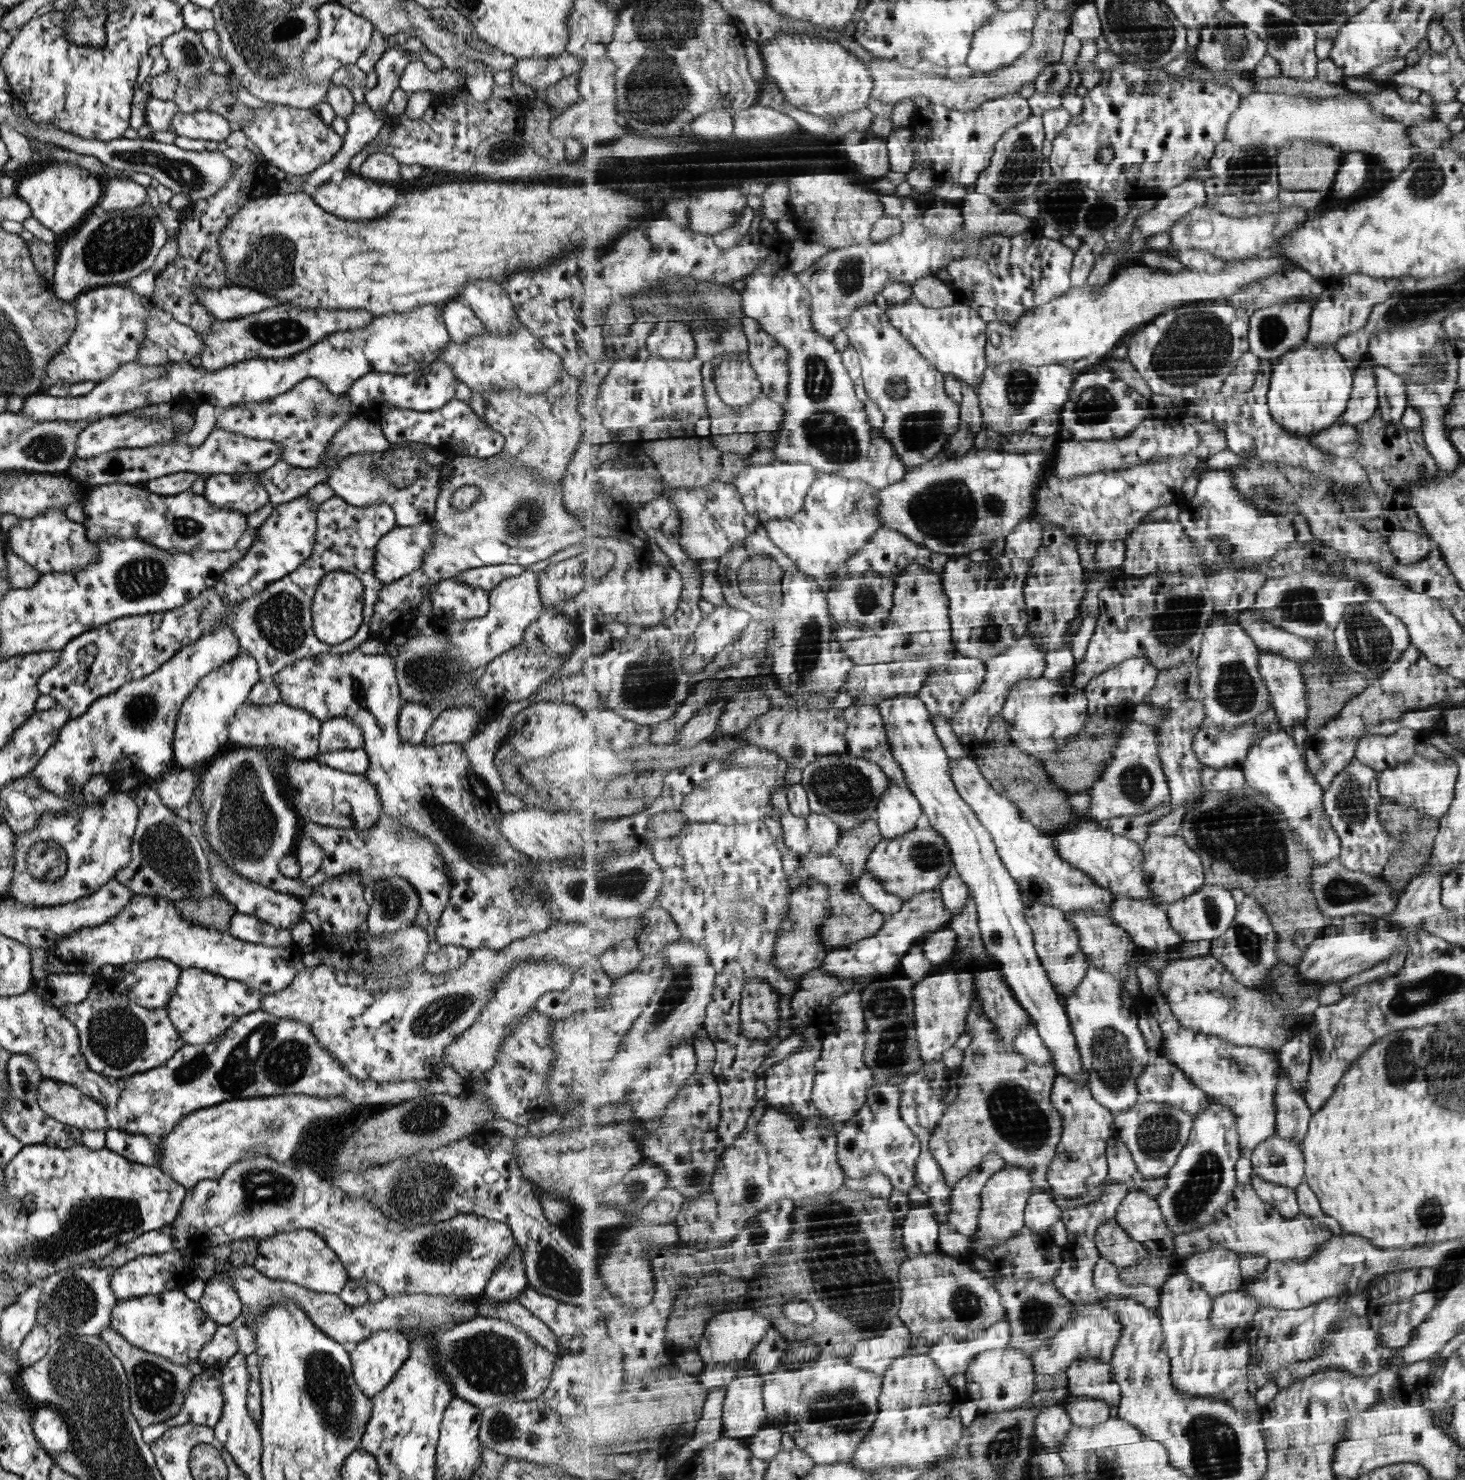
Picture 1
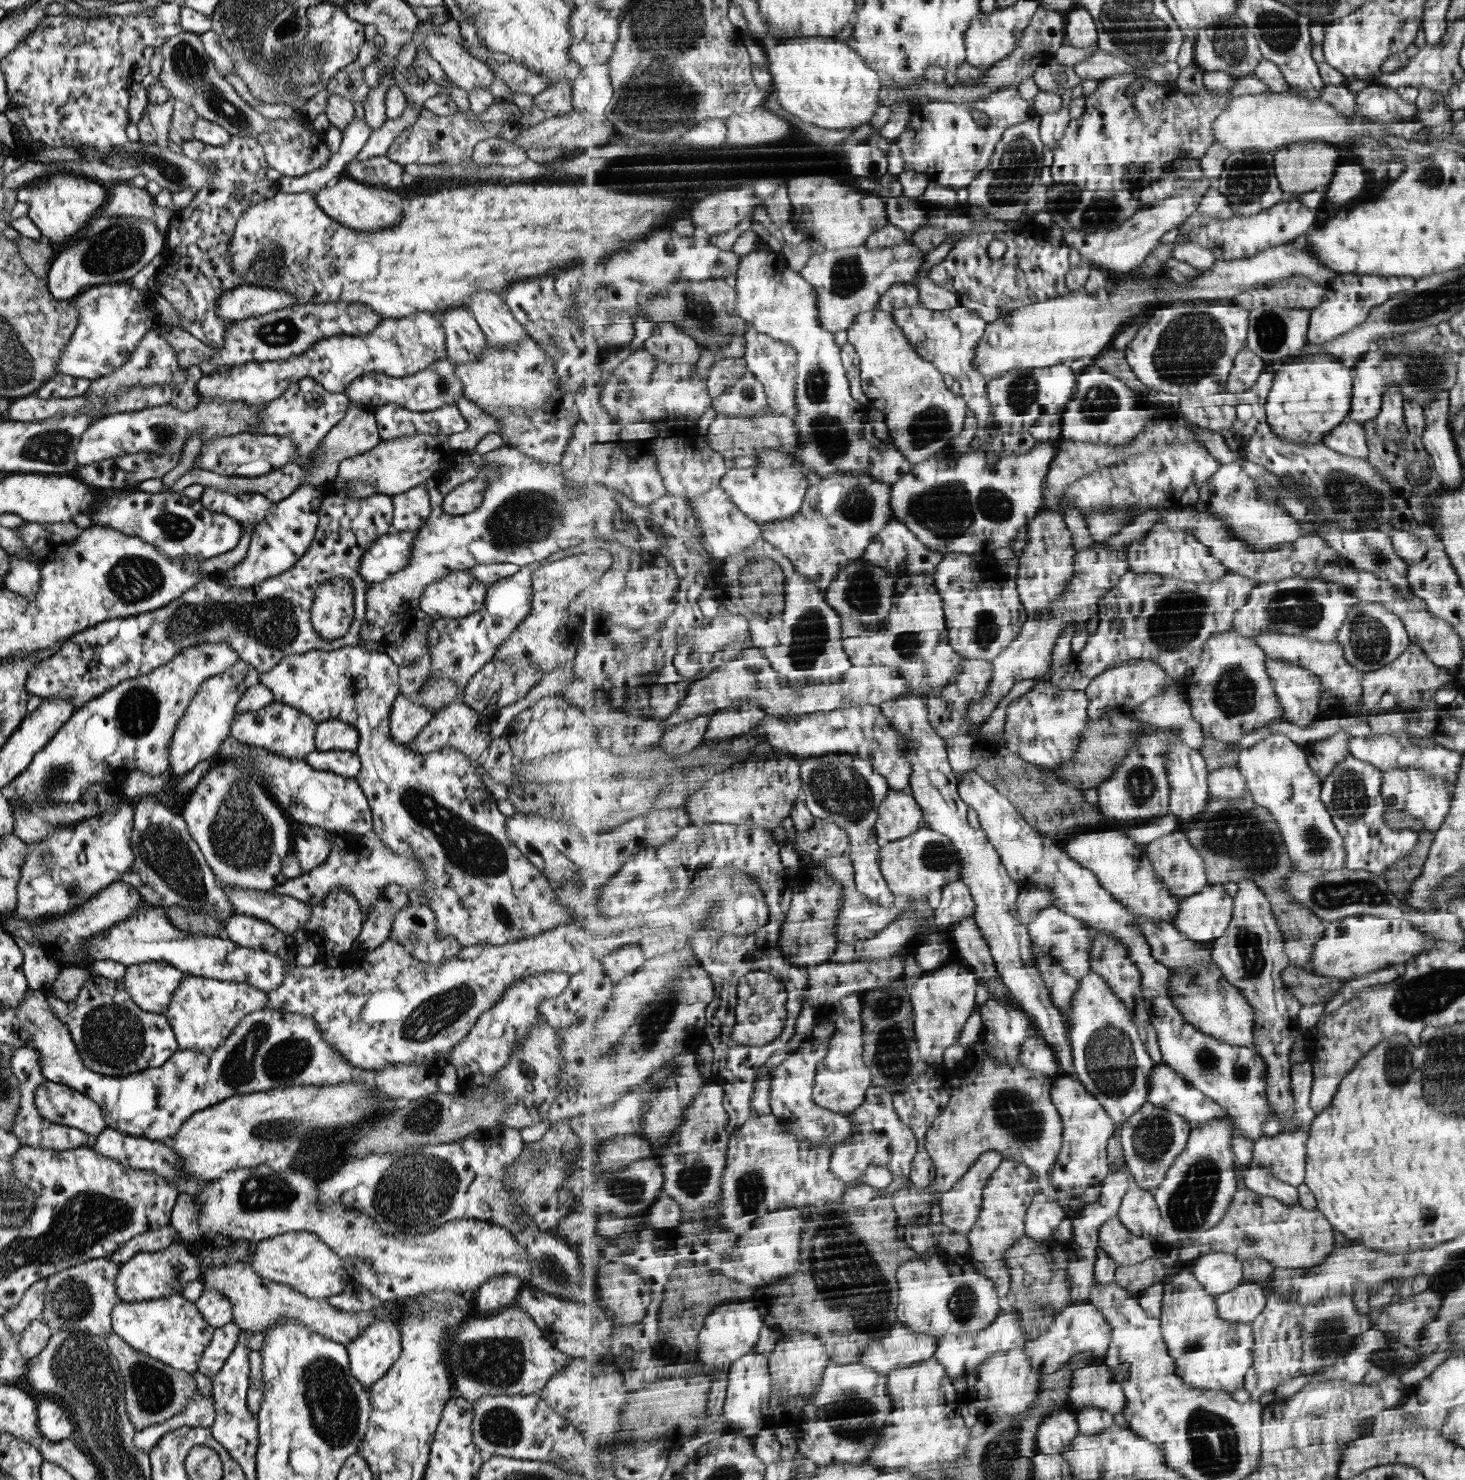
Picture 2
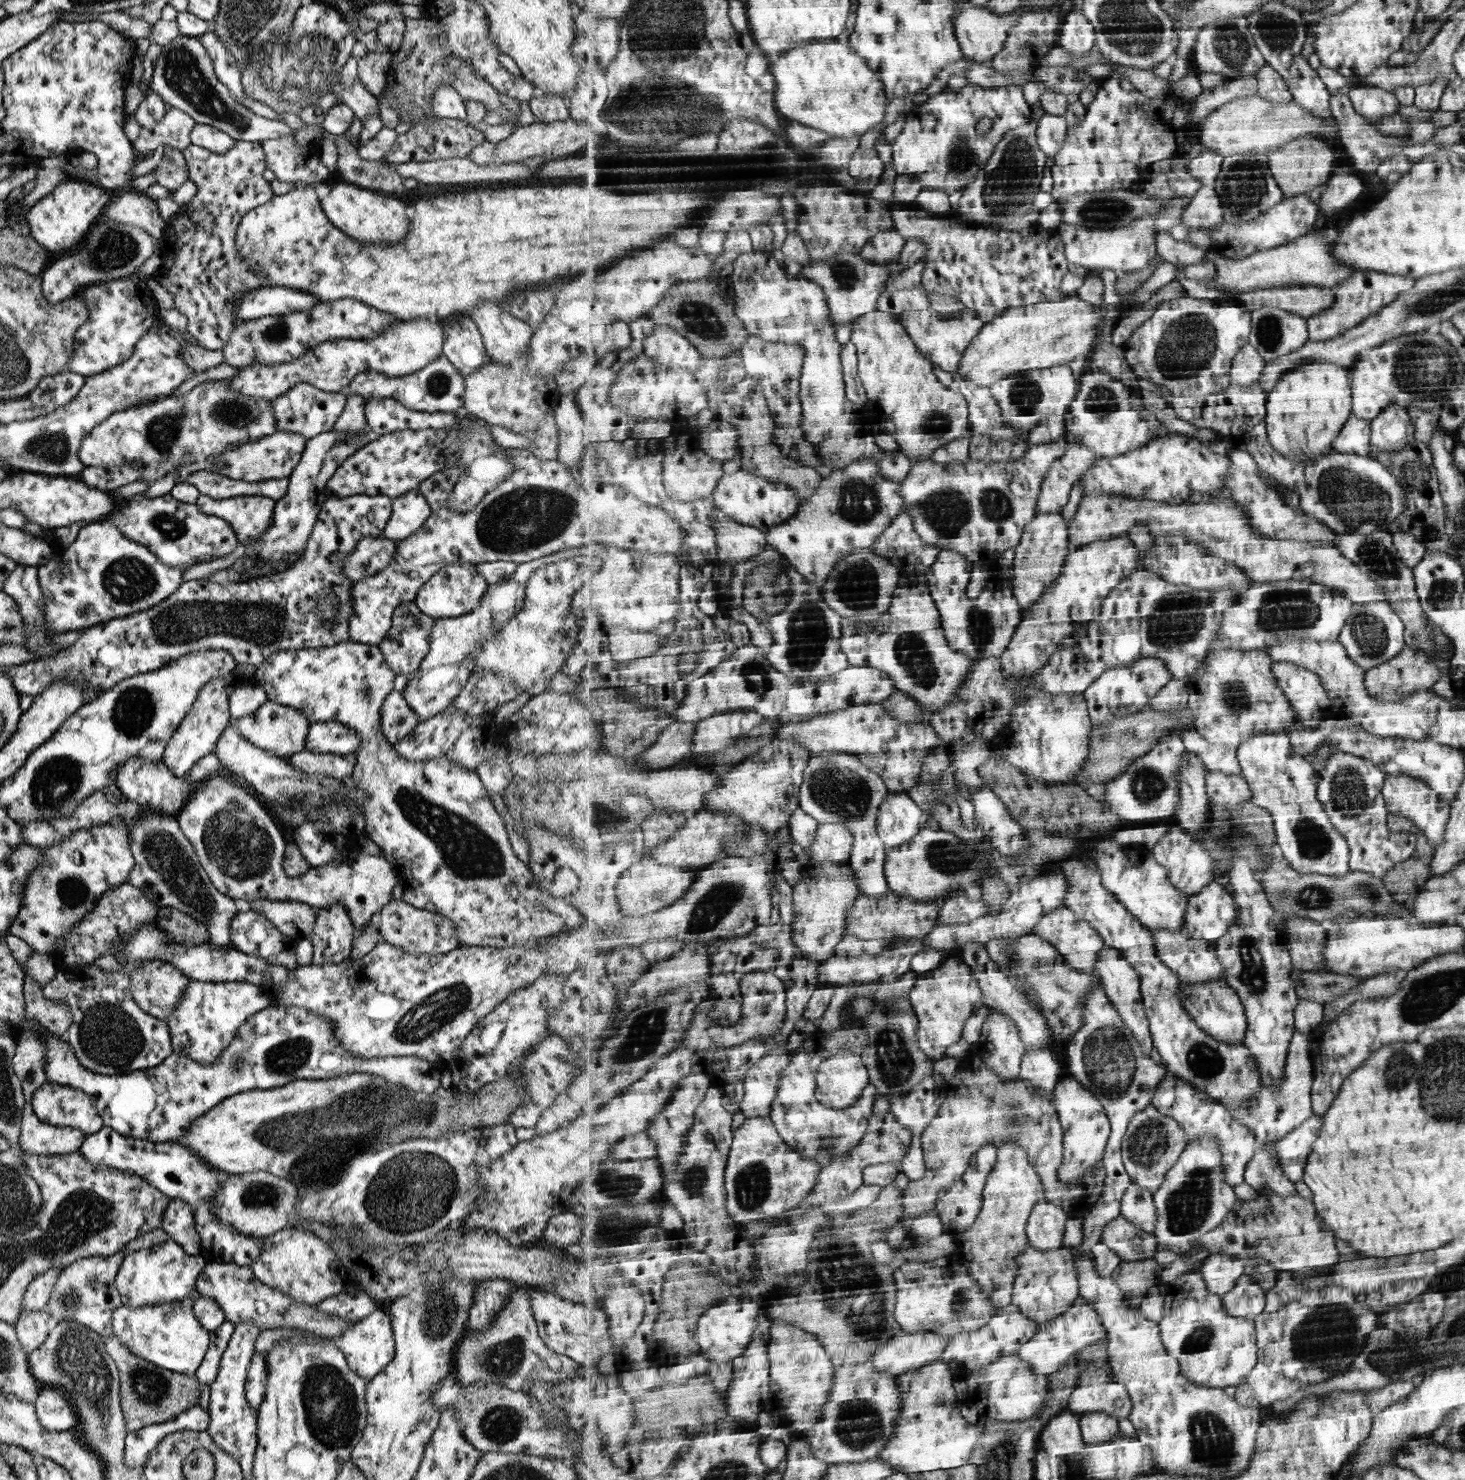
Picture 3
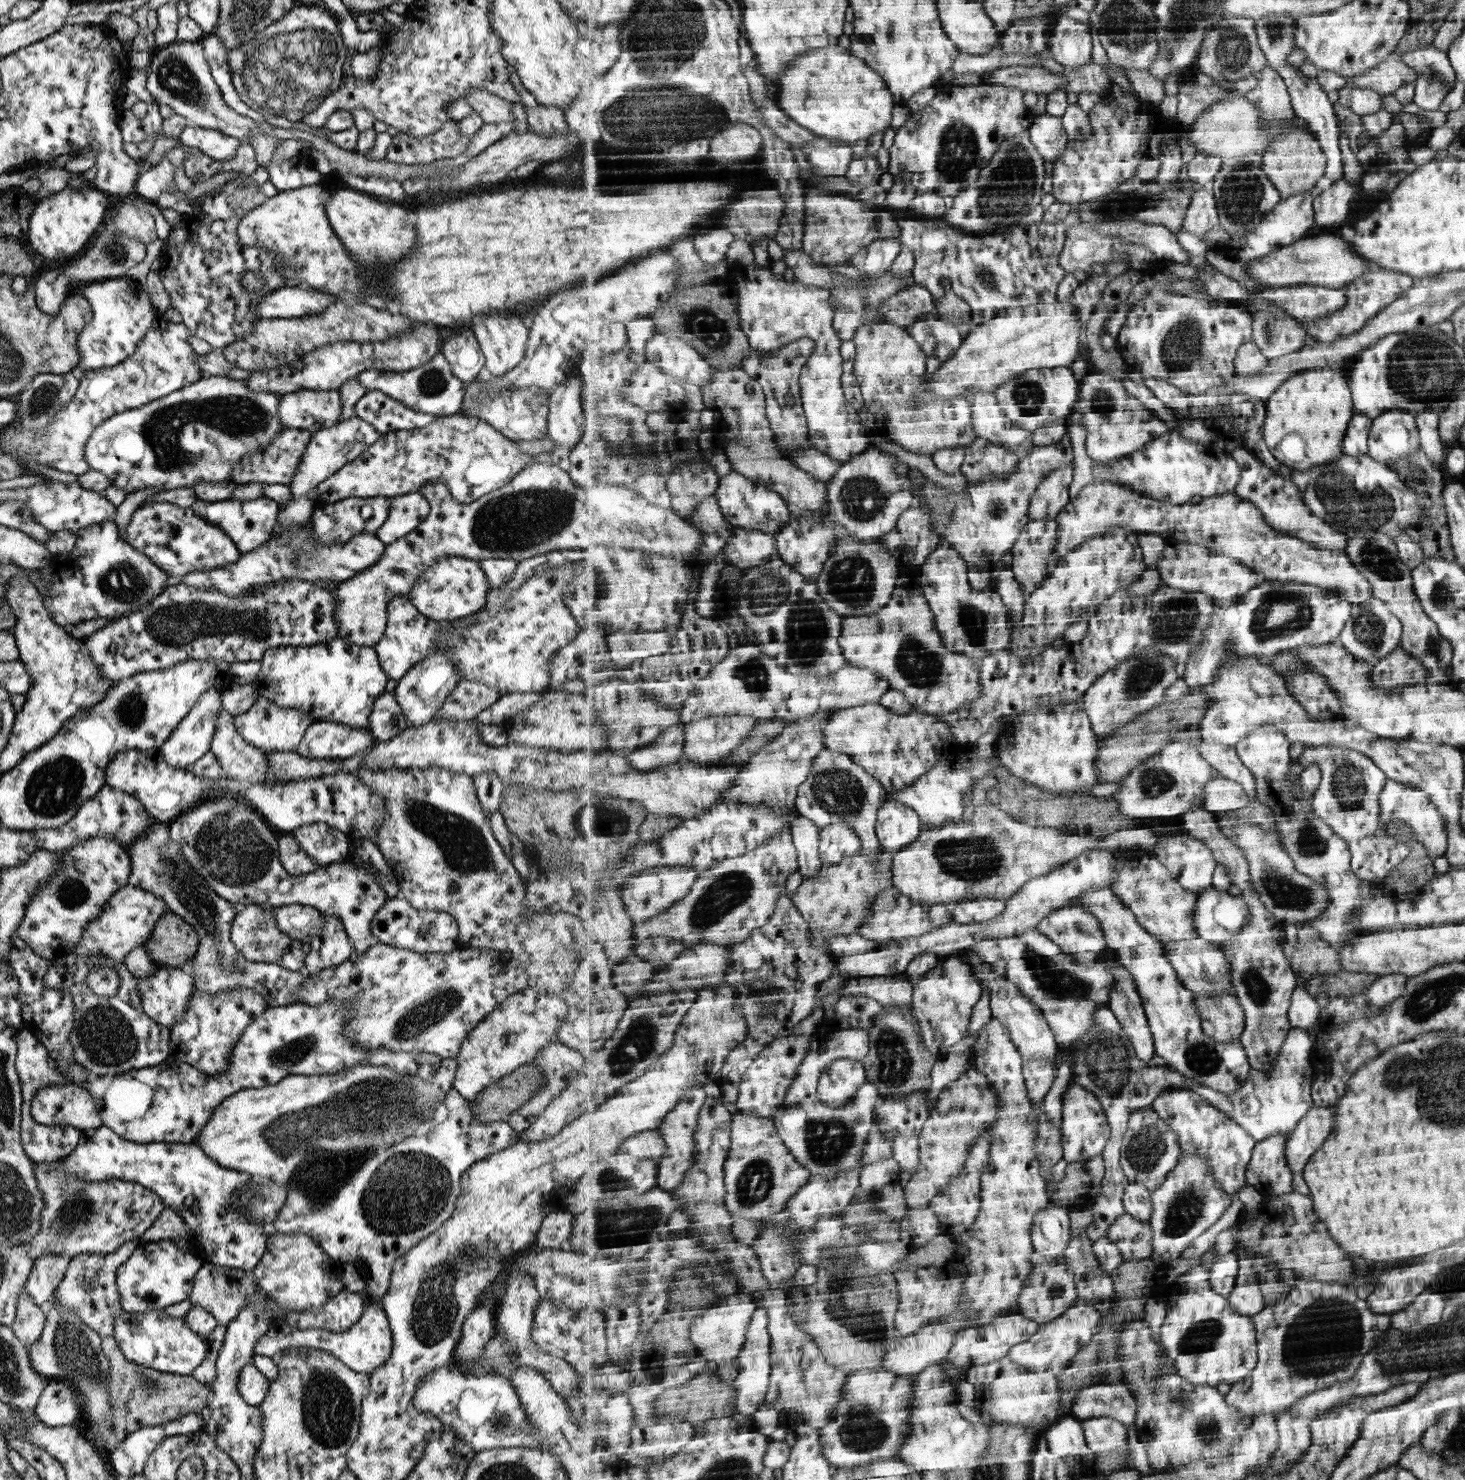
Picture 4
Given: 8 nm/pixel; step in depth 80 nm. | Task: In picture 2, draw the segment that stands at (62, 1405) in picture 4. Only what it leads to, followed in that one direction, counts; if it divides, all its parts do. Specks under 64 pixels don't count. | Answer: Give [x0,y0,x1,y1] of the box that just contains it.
[36,1397,73,1441]

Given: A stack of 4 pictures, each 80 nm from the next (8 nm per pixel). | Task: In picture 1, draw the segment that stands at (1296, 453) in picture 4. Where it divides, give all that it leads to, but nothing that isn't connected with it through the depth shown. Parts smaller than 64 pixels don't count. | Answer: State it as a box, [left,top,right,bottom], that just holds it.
[1268,342,1355,438]

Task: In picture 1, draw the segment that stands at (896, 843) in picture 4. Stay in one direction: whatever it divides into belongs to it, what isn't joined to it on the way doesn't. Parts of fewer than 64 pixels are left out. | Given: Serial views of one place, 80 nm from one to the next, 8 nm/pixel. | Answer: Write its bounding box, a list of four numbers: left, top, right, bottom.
[877,784,923,839]

